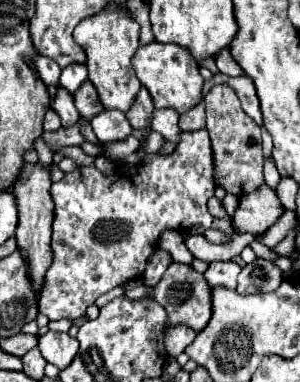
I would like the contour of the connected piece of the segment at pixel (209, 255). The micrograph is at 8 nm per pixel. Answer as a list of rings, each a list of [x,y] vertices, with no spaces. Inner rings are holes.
[[[194,234],[186,238],[186,246],[192,252],[194,258],[200,258],[204,262],[214,260],[232,260],[236,254],[242,252],[242,248],[254,240],[258,240],[262,234],[234,234],[232,242],[228,244],[212,244],[202,234]]]

